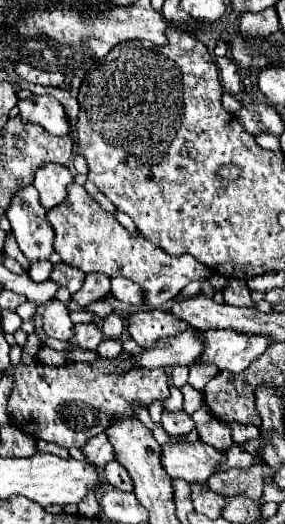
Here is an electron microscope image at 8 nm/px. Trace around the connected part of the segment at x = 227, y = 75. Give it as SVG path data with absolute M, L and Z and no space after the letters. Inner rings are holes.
M215 57L215 63L217 63L219 75L221 75L223 89L227 89L231 95L241 91L241 79L239 79L237 65L233 65L233 61L227 57Z

